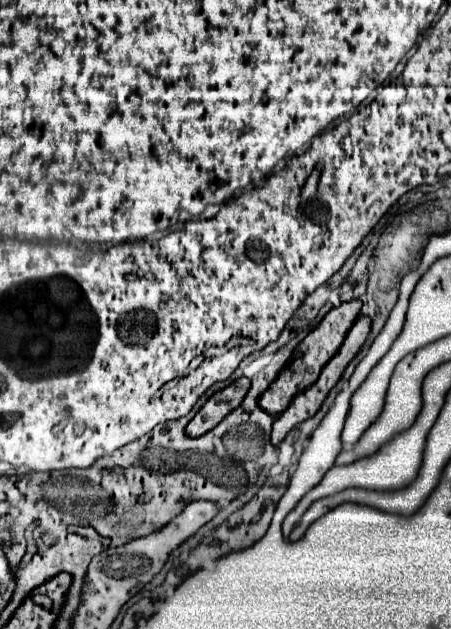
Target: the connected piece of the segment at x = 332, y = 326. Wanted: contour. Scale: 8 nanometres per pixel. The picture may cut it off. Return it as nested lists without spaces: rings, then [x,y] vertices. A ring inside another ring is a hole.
[[[361,300],[341,302],[341,306],[333,308],[333,310],[321,320],[321,324],[319,324],[313,332],[309,332],[309,336],[297,346],[295,356],[291,358],[291,362],[281,370],[281,374],[279,374],[277,380],[271,384],[271,388],[259,398],[259,406],[261,406],[265,412],[269,412],[269,414],[273,414],[273,416],[275,416],[275,414],[281,414],[281,412],[289,406],[289,402],[291,402],[299,392],[307,390],[307,388],[317,380],[317,376],[319,376],[319,372],[323,370],[323,366],[339,352],[339,348],[341,348],[341,344],[343,344],[343,340],[345,340],[349,328],[353,326],[353,322],[357,320],[357,316],[359,316],[359,312],[361,312],[361,306],[363,306]]]

